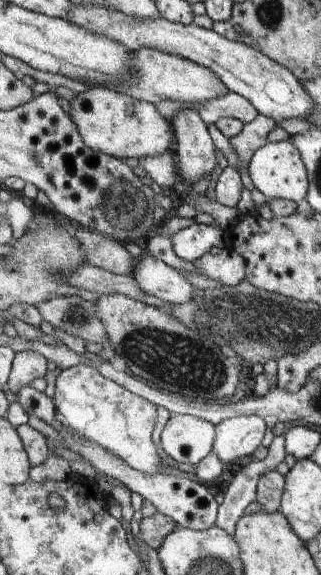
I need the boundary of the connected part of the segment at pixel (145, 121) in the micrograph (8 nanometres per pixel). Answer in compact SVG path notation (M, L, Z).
M93 86L79 92L70 101L70 114L85 143L97 152L120 157L122 160L135 157L160 156L173 141L171 125L161 116L152 103L134 99L129 95L103 86Z

